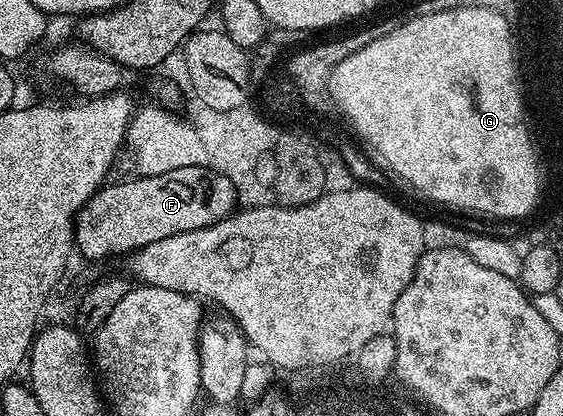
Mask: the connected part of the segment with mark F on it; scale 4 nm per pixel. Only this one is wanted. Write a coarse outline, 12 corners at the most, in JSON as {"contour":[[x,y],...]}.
{"contour":[[208,165],[109,182],[74,220],[88,259],[127,256],[238,207]]}

